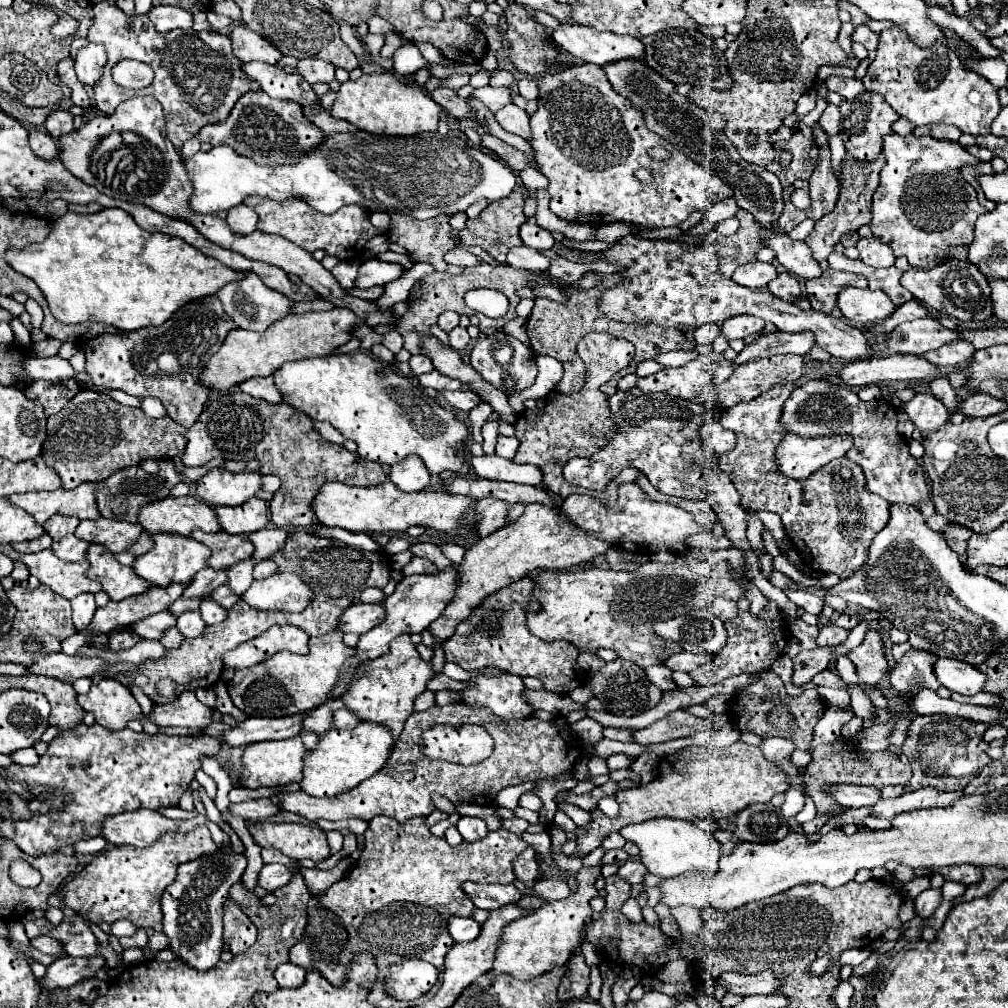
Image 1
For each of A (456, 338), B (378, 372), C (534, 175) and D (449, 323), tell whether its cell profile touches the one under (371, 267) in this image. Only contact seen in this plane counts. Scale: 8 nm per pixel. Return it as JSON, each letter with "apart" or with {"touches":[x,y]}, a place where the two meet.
{"A":"apart","B":"apart","C":"apart","D":"apart"}

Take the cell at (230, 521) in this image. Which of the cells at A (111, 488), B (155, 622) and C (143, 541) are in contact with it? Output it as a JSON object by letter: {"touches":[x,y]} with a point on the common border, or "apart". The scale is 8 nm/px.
{"A":"apart","B":"apart","C":"apart"}

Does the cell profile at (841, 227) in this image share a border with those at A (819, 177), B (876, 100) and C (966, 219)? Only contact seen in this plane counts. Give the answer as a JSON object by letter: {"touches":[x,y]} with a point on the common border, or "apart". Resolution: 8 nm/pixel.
{"A":{"touches":[835,202]},"B":{"touches":[855,158]},"C":{"touches":[877,187]}}

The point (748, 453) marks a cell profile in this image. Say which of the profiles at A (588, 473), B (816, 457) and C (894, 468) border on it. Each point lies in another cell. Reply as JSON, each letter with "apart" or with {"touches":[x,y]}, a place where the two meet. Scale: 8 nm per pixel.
{"A":{"touches":[727,475]},"B":{"touches":[797,479]},"C":{"touches":[866,480]}}

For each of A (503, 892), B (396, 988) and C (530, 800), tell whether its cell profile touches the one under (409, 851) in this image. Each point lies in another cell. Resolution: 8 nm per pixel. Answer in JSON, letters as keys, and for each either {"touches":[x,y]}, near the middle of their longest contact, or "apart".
{"A":{"touches":[478,882]},"B":{"touches":[421,960]},"C":"apart"}

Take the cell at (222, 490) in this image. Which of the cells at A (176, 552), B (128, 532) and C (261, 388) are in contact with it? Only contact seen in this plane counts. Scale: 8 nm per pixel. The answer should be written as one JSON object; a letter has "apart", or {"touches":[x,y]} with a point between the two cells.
{"A":"apart","B":"apart","C":"apart"}

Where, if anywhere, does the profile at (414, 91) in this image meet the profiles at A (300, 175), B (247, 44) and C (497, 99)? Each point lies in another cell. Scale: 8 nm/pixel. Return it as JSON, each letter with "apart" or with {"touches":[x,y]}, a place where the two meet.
{"A":{"touches":[395,135]},"B":"apart","C":"apart"}

